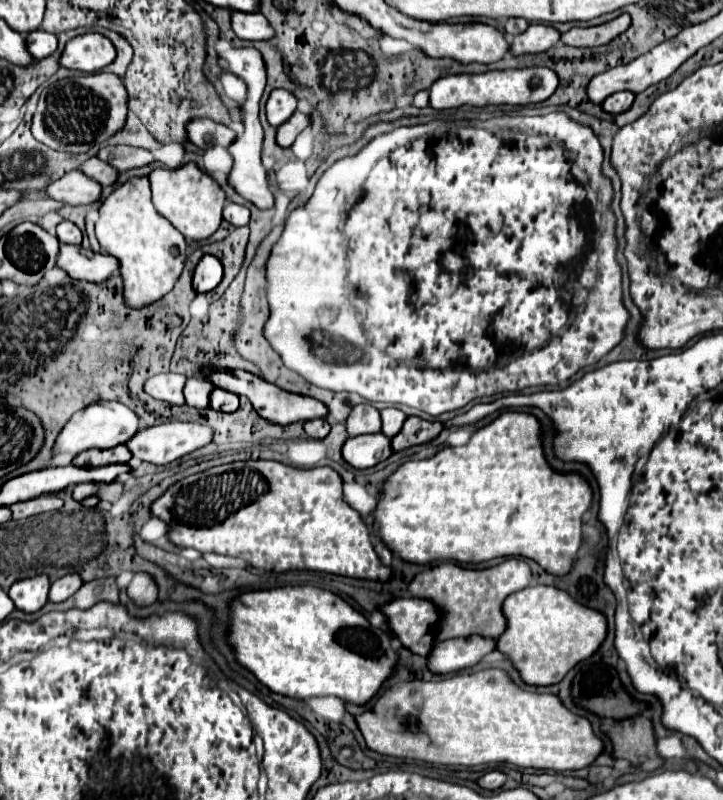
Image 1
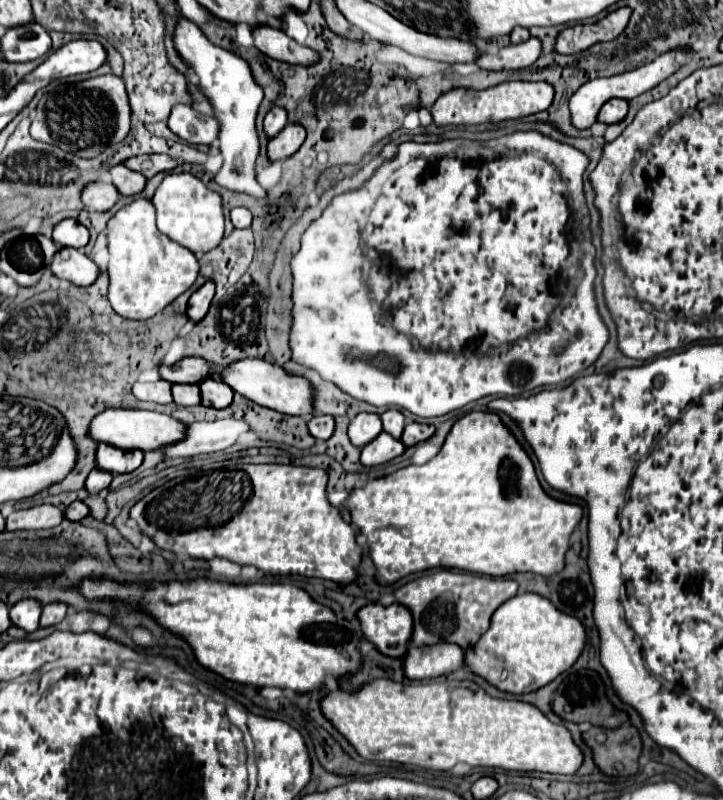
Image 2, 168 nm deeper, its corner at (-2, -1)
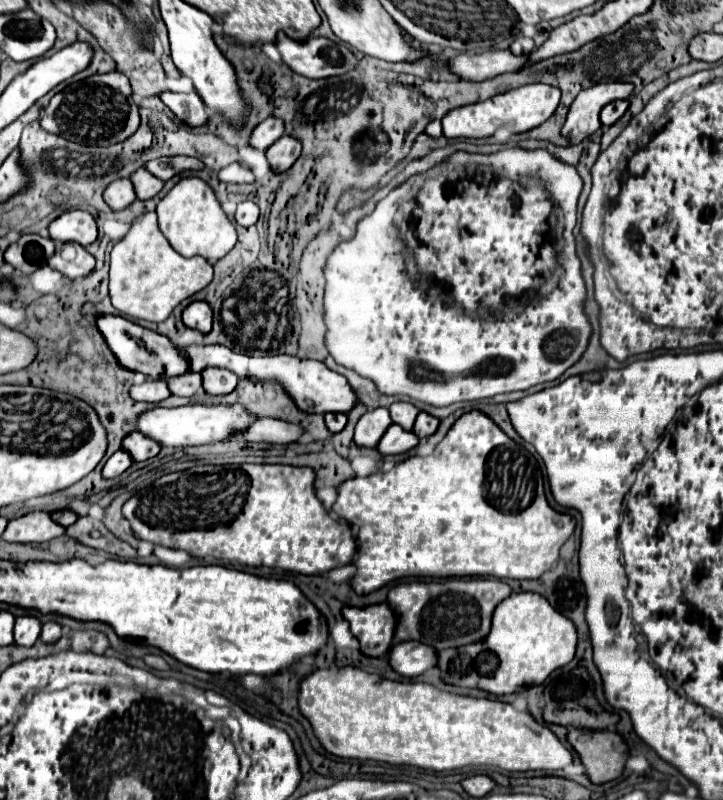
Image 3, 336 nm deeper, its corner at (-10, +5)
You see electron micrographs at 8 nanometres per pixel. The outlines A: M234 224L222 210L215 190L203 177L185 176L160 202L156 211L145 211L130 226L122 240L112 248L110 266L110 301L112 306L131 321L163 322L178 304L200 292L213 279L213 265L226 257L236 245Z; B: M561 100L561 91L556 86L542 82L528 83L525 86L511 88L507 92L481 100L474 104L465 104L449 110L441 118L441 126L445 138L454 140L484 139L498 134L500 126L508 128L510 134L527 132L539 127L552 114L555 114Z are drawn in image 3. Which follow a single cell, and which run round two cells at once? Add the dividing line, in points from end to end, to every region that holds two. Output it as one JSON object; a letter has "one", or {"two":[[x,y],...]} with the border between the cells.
{"A":{"two":[[155,211],[159,230],[174,249],[186,257],[201,255],[212,265]]},"B":"one"}

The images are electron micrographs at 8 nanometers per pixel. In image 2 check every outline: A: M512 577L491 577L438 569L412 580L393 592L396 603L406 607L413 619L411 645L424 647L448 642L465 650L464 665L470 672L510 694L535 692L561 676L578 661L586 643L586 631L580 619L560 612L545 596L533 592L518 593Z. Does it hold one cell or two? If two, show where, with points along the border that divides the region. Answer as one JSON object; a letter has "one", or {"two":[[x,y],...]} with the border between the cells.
{"A":{"two":[[517,593],[509,597],[494,611],[485,632],[465,651]]}}

